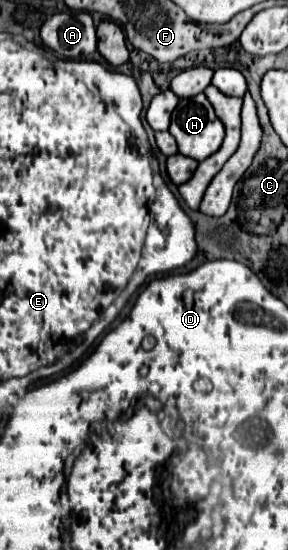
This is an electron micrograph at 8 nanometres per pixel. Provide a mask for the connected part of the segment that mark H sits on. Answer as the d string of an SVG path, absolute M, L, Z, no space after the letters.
M200 93L190 99L180 99L172 113L170 135L176 139L182 155L202 161L220 149L224 127L206 95Z

